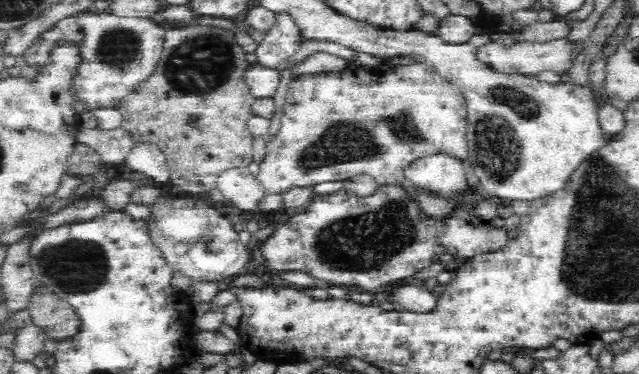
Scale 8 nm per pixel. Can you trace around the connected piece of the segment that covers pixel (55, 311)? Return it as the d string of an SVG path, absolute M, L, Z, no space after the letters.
M45 287L32 295L28 311L33 323L45 331L46 338L61 342L73 339L81 331L82 321L76 310Z

